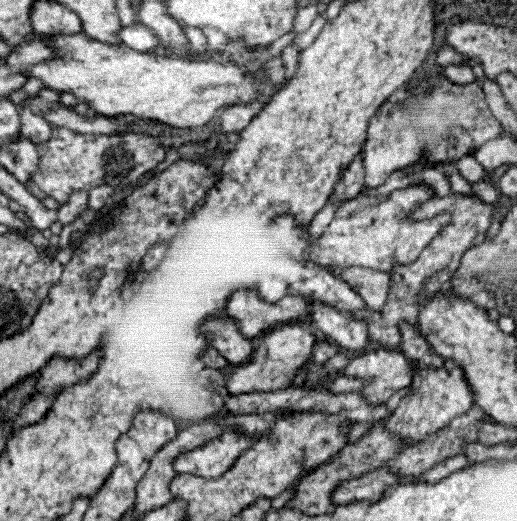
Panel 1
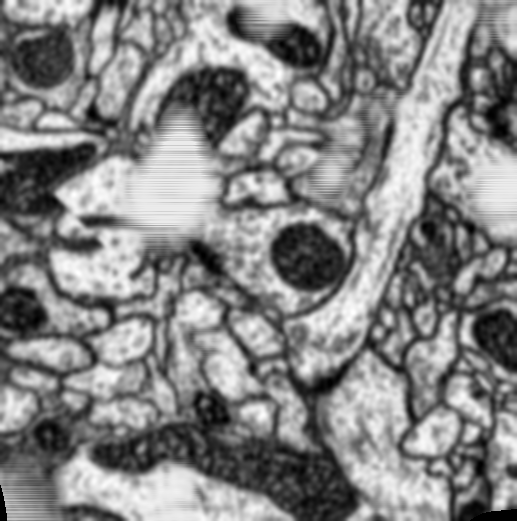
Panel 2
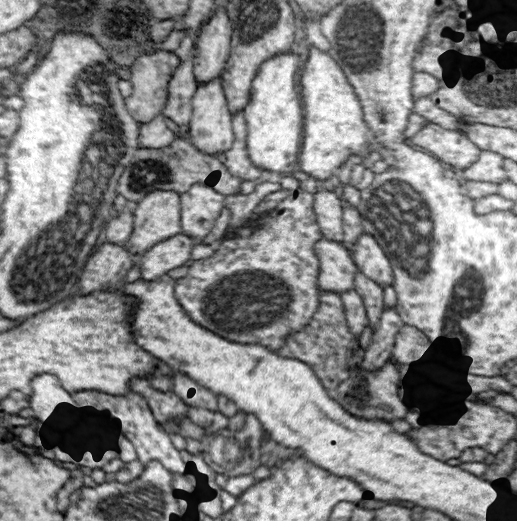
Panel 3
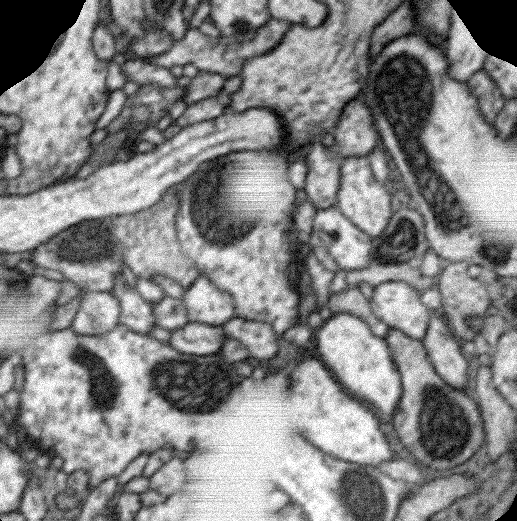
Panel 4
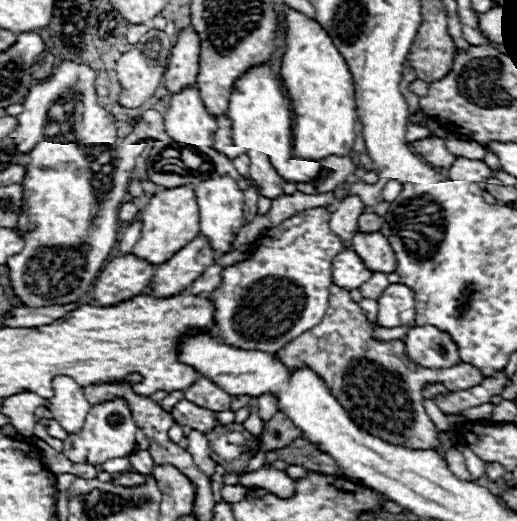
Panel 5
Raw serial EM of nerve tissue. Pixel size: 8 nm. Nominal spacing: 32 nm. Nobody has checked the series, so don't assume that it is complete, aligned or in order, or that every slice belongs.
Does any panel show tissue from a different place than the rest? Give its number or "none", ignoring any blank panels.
1

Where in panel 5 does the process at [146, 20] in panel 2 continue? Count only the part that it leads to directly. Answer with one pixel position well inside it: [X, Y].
[464, 171]

